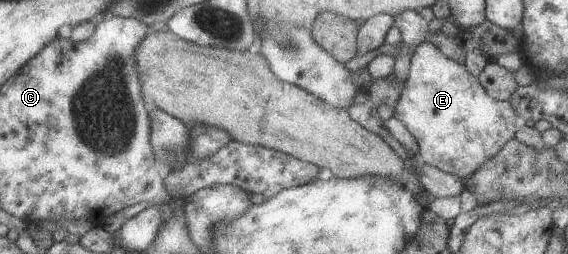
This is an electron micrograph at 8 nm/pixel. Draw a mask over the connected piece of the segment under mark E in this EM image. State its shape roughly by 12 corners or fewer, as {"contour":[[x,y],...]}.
{"contour":[[430,41],[393,106],[418,160],[459,179],[514,136],[508,99]]}

